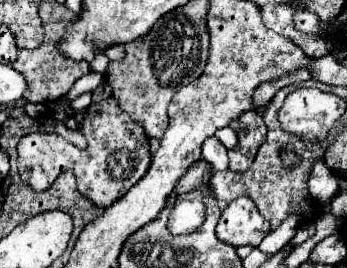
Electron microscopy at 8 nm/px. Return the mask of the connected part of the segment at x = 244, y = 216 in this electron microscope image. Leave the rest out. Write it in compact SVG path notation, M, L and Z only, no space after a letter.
M240 196L232 200L224 210L216 226L216 234L222 242L236 246L258 246L270 232L270 222L262 218L252 198Z

